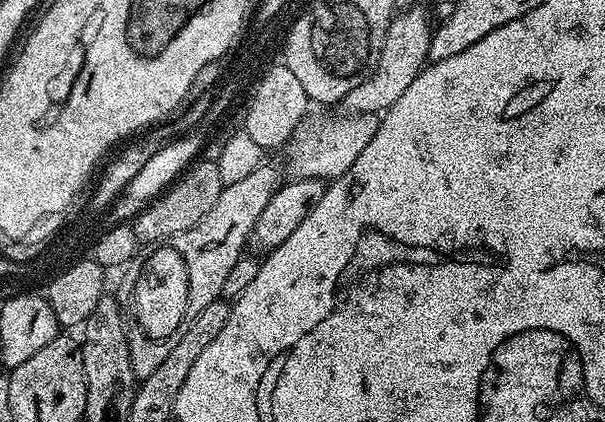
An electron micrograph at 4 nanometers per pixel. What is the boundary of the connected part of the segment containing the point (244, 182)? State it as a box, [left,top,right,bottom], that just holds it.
[165,162,281,314]

